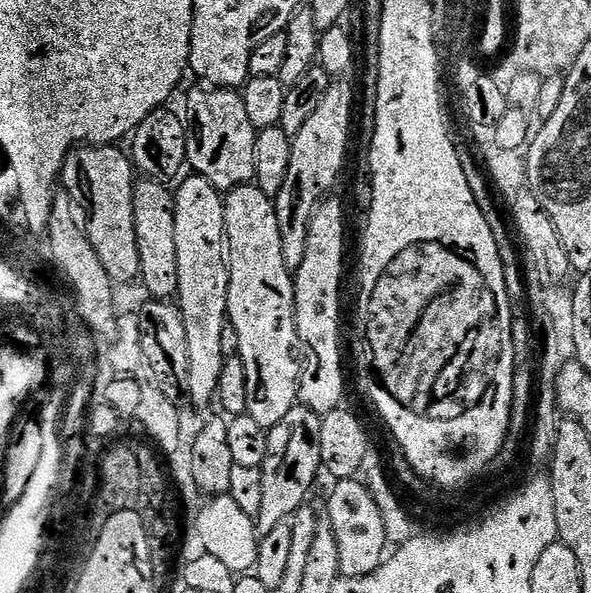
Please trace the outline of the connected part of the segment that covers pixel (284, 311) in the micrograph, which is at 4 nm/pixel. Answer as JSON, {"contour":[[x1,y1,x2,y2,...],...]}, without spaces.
{"contour":[[255,184,228,191,225,199,225,234,229,237,229,317,239,332,239,356,247,368,247,413,251,420,263,424,266,432,273,429,287,412,298,405,297,388,301,381,302,363,297,362,299,339,297,314,293,311,294,275,283,264,283,244,279,240,279,220,274,199,268,198]]}

